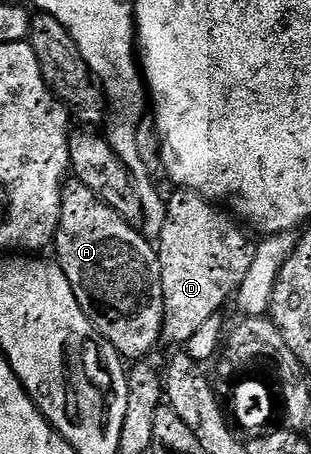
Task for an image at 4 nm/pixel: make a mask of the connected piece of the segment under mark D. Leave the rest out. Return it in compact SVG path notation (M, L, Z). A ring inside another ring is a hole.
M192 190L174 193L168 197L163 230L155 247L163 278L161 330L166 341L185 346L207 318L218 315L220 308L234 299L247 270L251 270L257 244L226 209L226 213L221 209L224 207Z

